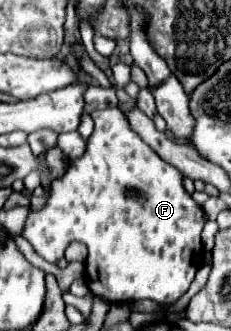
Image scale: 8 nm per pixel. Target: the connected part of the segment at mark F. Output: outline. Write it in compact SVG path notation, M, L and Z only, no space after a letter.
M119 108L95 110L91 116L95 120L95 130L87 140L85 154L71 160L63 178L51 184L45 204L39 210L29 210L21 236L51 264L63 258L71 242L83 242L89 250L85 264L89 290L107 302L121 304L143 298L157 304L173 304L189 290L199 270L197 252L201 250L201 230L205 226L203 210L185 192L183 174L169 162L163 162L159 154L133 134Z

